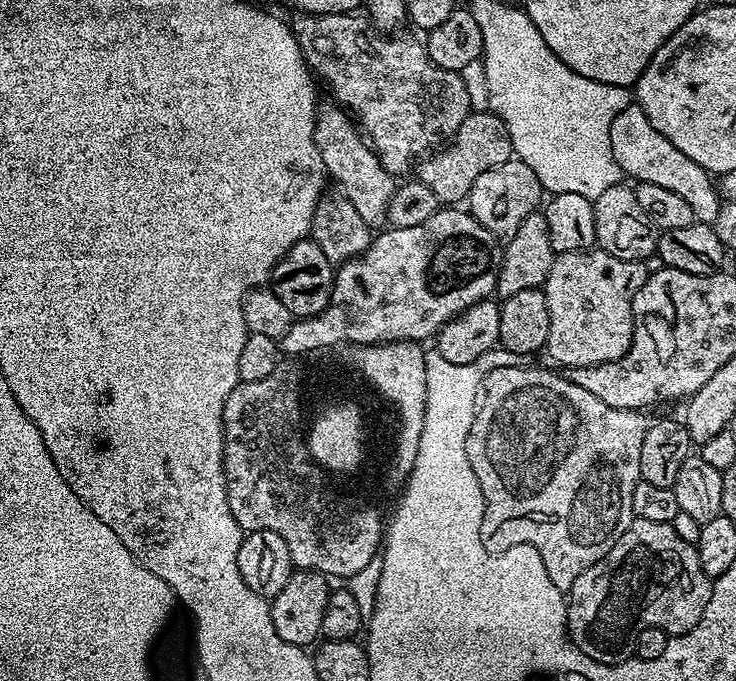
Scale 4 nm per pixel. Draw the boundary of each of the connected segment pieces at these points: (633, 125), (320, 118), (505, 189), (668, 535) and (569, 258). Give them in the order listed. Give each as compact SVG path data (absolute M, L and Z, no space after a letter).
M633 102L622 110L610 124L610 150L614 160L623 175L632 176L637 183L644 183L665 187L666 190L673 190L674 194L687 198L687 202L692 208L696 208L698 198L686 189L686 186L704 186L706 188L714 184L711 173L696 162L686 158L682 150L668 138L663 137L658 130L650 123L650 118L646 118L645 111L639 104Z
M335 102L321 103L316 109L316 129L314 142L322 154L329 177L338 187L339 195L344 196L358 210L362 222L373 230L380 230L388 224L390 198L394 198L398 187L397 177L386 171L378 154L368 143L355 120L345 109Z
M513 158L474 178L474 186L468 192L466 208L497 240L507 242L514 238L518 226L522 226L522 222L526 222L526 218L530 218L530 214L541 207L540 196L542 197L542 189L538 174L534 174L534 170L526 166L526 162Z
M633 519L626 534L614 542L610 554L594 562L590 570L582 570L566 593L568 635L586 658L603 664L620 664L632 656L632 644L643 628L661 628L669 636L681 636L694 630L698 618L702 618L702 610L706 610L706 602L710 602L711 593L712 580L706 570L702 570L702 562L698 562L696 545L682 542L671 524Z
M599 250L562 252L557 255L543 286L546 306L550 306L550 338L546 345L546 356L553 360L553 365L561 364L556 366L564 370L598 366L614 362L630 350L634 319L632 303L650 275L649 269L644 267L639 260L614 258L610 253Z

